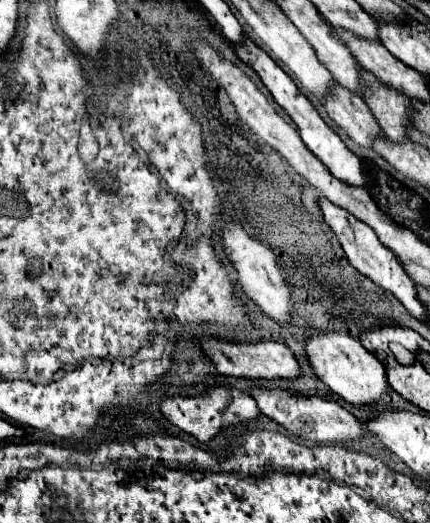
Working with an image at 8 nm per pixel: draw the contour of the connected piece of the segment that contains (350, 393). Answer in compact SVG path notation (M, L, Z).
M318 331L316 335L312 335L306 341L304 353L310 361L310 367L312 367L314 375L324 385L328 385L336 395L344 397L352 405L372 403L372 401L380 399L382 395L386 395L390 391L390 385L386 381L384 365L376 357L372 357L372 353L362 349L362 345L356 339L346 337L344 333Z

